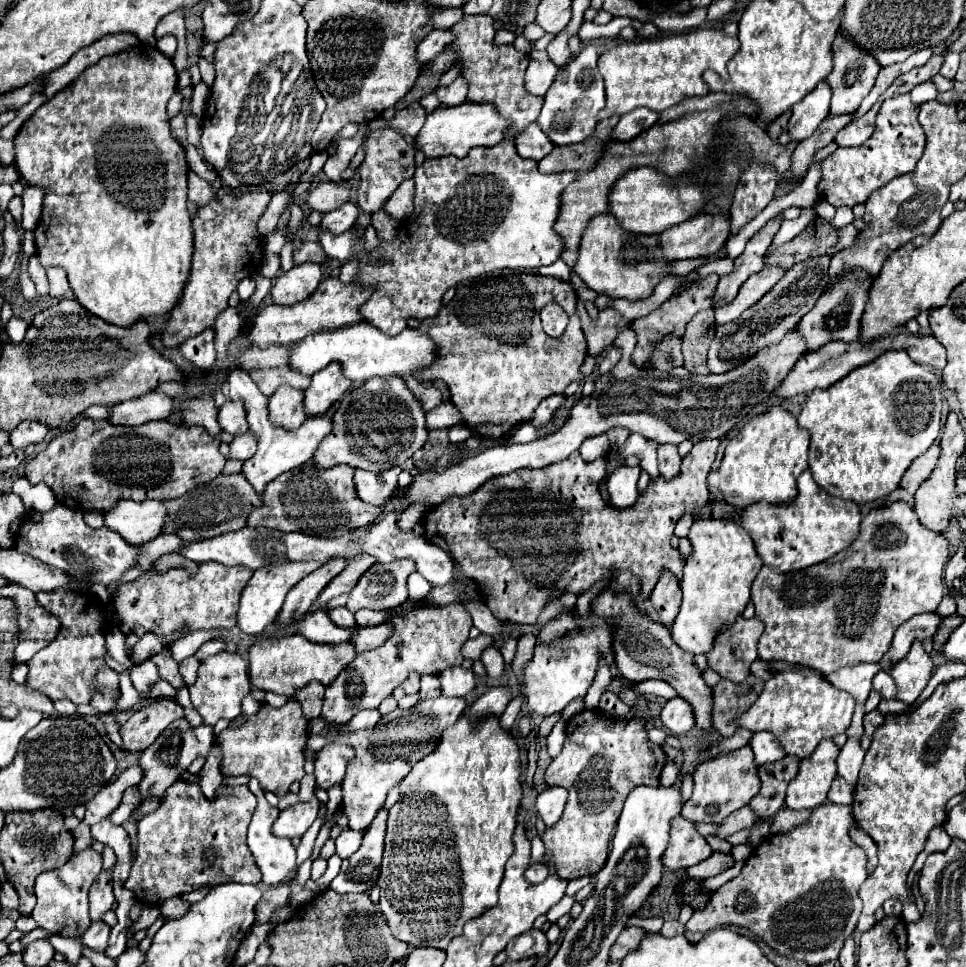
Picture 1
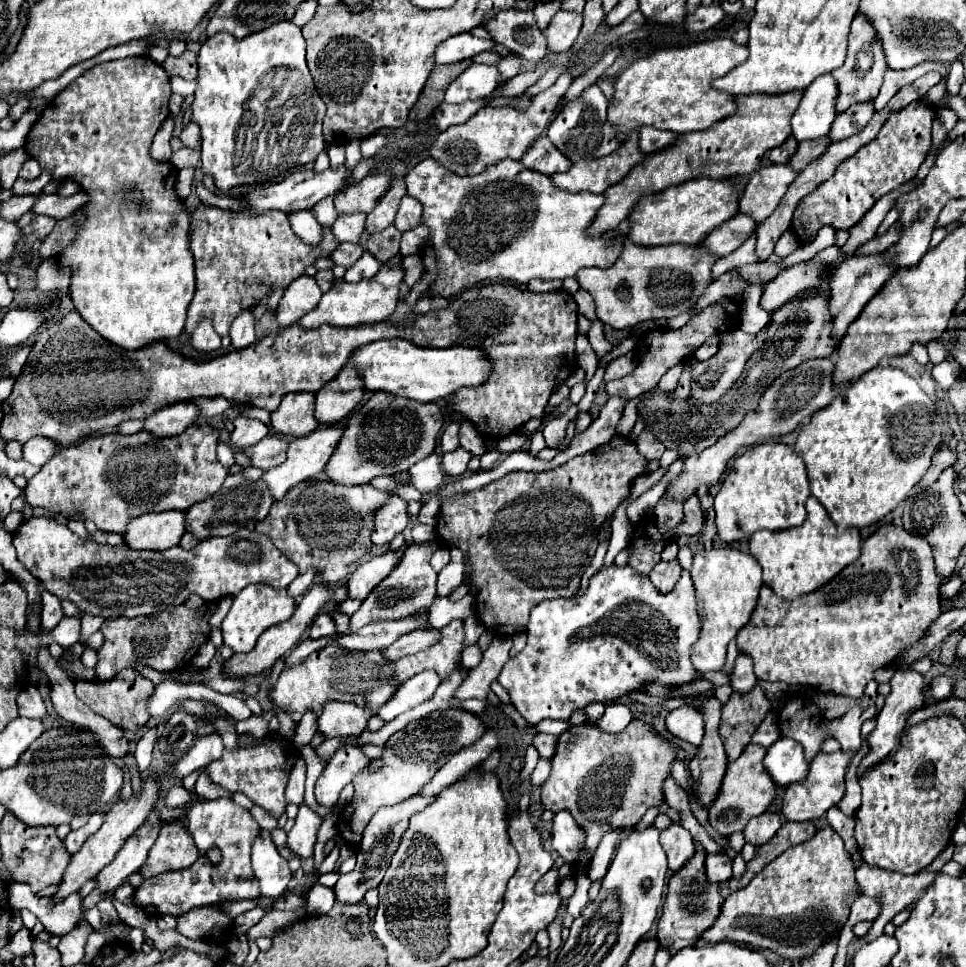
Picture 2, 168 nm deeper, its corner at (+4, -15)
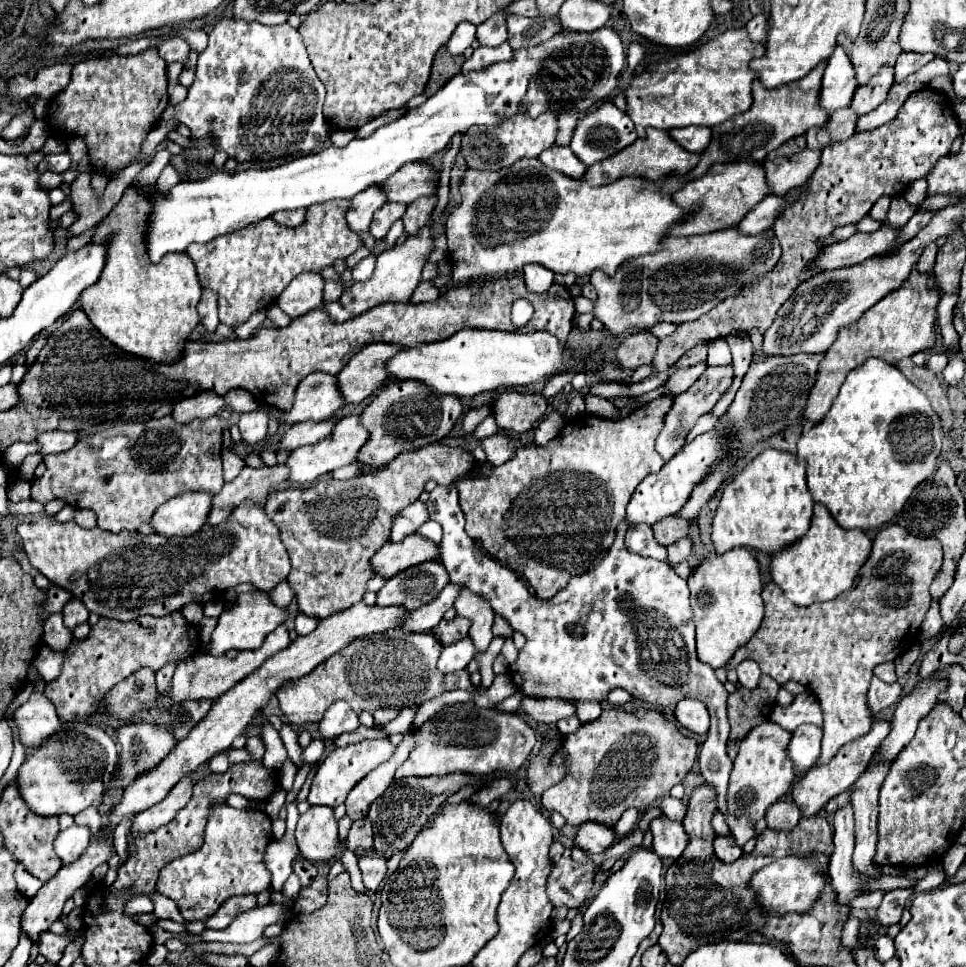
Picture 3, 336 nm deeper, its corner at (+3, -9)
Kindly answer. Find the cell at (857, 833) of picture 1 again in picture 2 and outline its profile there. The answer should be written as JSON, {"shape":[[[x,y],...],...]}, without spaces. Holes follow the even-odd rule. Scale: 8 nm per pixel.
{"shape":[[[860,863],[860,867],[856,869],[856,881],[862,889],[862,895],[868,895],[868,897],[880,897],[882,899],[882,911],[878,915],[878,919],[872,923],[868,935],[864,937],[858,937],[858,943],[864,943],[866,939],[876,939],[884,933],[884,925],[896,915],[900,913],[904,907],[908,907],[910,903],[914,903],[922,891],[934,881],[934,875],[936,873],[916,873],[916,875],[900,875],[900,873],[888,873],[884,869],[878,869],[878,867],[870,867],[868,863]]]}

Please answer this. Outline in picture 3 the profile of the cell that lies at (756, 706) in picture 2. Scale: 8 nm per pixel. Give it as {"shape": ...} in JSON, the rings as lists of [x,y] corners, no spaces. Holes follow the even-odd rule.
{"shape":[[[763,675],[757,689],[739,687],[735,693],[729,695],[727,717],[731,723],[731,737],[729,737],[727,753],[731,759],[737,757],[737,749],[743,737],[753,727],[769,719],[769,713],[775,707],[777,691],[779,691],[779,685],[769,675]]]}

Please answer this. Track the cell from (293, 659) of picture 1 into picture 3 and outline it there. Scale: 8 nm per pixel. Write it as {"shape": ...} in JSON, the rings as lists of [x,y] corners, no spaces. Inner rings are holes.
{"shape":[[[389,629],[385,633],[375,633],[369,637],[361,637],[335,653],[313,669],[307,677],[285,683],[277,691],[279,707],[289,719],[291,725],[307,725],[319,723],[329,705],[343,699],[355,709],[361,711],[377,711],[381,707],[403,709],[417,707],[445,691],[453,689],[473,689],[469,681],[469,673],[463,669],[461,673],[441,673],[437,669],[437,659],[441,655],[441,641],[431,633],[409,633],[401,629]]]}

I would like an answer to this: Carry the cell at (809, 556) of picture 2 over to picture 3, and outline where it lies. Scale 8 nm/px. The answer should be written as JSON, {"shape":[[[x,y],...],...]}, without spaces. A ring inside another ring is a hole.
{"shape":[[[817,503],[807,535],[771,559],[771,575],[785,597],[799,607],[831,601],[851,589],[861,565],[869,559],[871,545],[873,543],[865,531],[847,531],[839,527],[831,513]]]}

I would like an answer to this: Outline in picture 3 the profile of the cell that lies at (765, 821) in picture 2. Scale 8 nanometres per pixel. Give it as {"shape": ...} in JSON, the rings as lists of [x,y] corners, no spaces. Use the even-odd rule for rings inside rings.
{"shape":[[[777,801],[767,811],[767,825],[775,831],[791,831],[801,819],[801,809],[795,801]]]}

